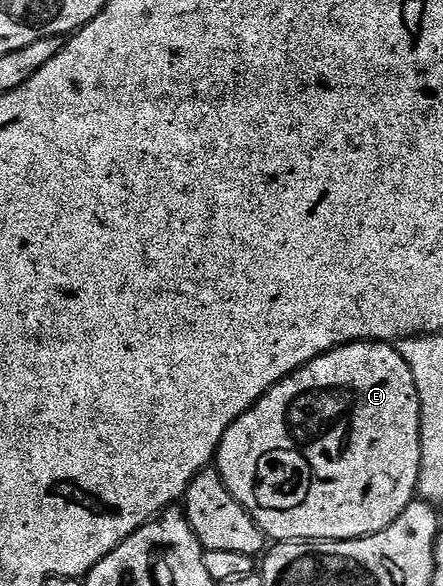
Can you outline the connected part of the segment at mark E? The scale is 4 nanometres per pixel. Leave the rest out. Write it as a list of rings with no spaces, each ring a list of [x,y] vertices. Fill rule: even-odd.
[[[350,342],[347,346],[339,346],[336,350],[330,350],[327,354],[317,356],[309,364],[305,364],[299,370],[294,370],[287,378],[282,378],[275,387],[265,396],[261,396],[261,400],[257,400],[248,410],[237,420],[233,420],[233,424],[229,424],[229,428],[225,432],[225,436],[221,440],[219,450],[215,453],[214,465],[219,471],[221,480],[225,480],[225,488],[229,488],[229,492],[233,492],[233,496],[241,505],[253,516],[256,524],[263,529],[268,539],[274,540],[276,543],[281,542],[344,542],[345,540],[353,540],[354,538],[368,538],[370,534],[381,532],[385,528],[389,528],[389,524],[393,524],[393,520],[397,520],[401,516],[401,512],[405,512],[405,508],[409,503],[416,501],[417,491],[419,488],[419,473],[421,472],[421,440],[419,433],[421,432],[421,404],[417,396],[417,384],[413,384],[413,372],[409,368],[409,364],[405,364],[405,360],[401,360],[398,349],[394,345],[386,342]]]

